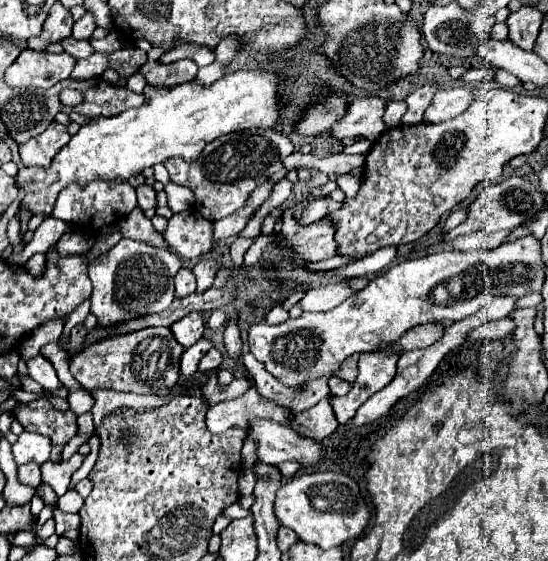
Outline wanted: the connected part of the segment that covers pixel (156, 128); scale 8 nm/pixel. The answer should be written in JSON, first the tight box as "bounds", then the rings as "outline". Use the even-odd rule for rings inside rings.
{"bounds":[16,71,278,219],"outline":[[[238,71],[232,75],[224,75],[222,79],[214,81],[210,87],[200,85],[198,81],[190,81],[176,87],[148,87],[144,89],[144,105],[136,109],[128,109],[114,117],[100,117],[90,119],[86,125],[78,129],[76,135],[72,135],[70,143],[62,147],[62,151],[52,159],[50,167],[24,167],[16,175],[18,187],[24,189],[24,199],[18,207],[16,217],[20,219],[24,211],[30,211],[32,215],[52,215],[54,201],[58,193],[70,185],[78,183],[80,187],[86,187],[88,183],[100,179],[100,181],[128,181],[134,175],[140,175],[146,167],[152,167],[156,163],[162,163],[168,157],[182,157],[184,161],[194,161],[200,151],[206,147],[206,143],[214,141],[220,135],[232,133],[232,131],[244,131],[244,129],[268,129],[278,121],[278,99],[276,99],[276,75],[260,73],[260,71]]]}

